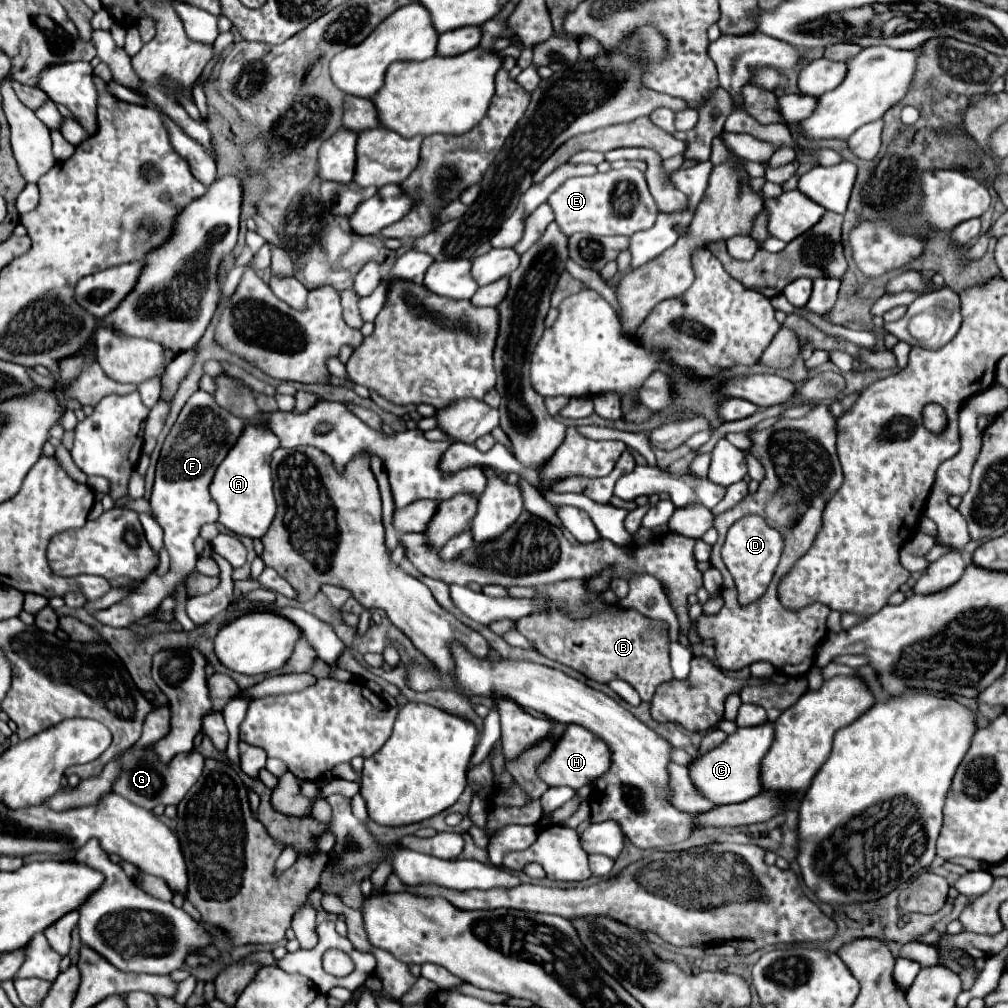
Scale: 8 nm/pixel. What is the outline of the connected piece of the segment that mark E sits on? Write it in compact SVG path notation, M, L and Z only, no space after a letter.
M637 167L609 169L607 173L595 173L591 177L573 177L565 181L551 197L549 205L555 211L555 221L561 231L573 235L577 231L589 235L633 235L649 229L655 223L657 207L649 193L645 175Z

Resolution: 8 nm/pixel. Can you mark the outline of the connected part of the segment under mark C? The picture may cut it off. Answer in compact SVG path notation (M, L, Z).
M773 723L759 727L739 727L737 733L729 735L725 743L717 745L707 753L697 753L689 763L689 777L693 779L697 791L709 797L711 803L729 805L741 803L759 793L759 763L773 743Z

